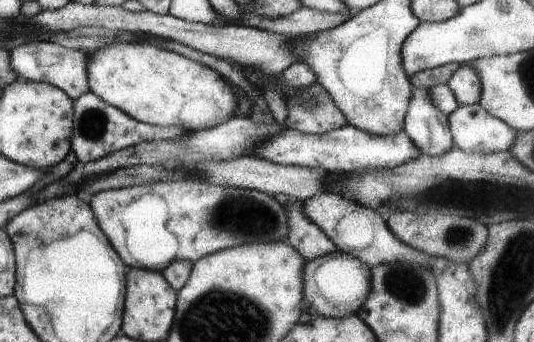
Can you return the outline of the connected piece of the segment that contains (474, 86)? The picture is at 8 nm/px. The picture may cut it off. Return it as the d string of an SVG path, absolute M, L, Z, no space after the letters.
M464 63L447 84L453 90L460 106L479 103L482 83L478 70L470 63Z

